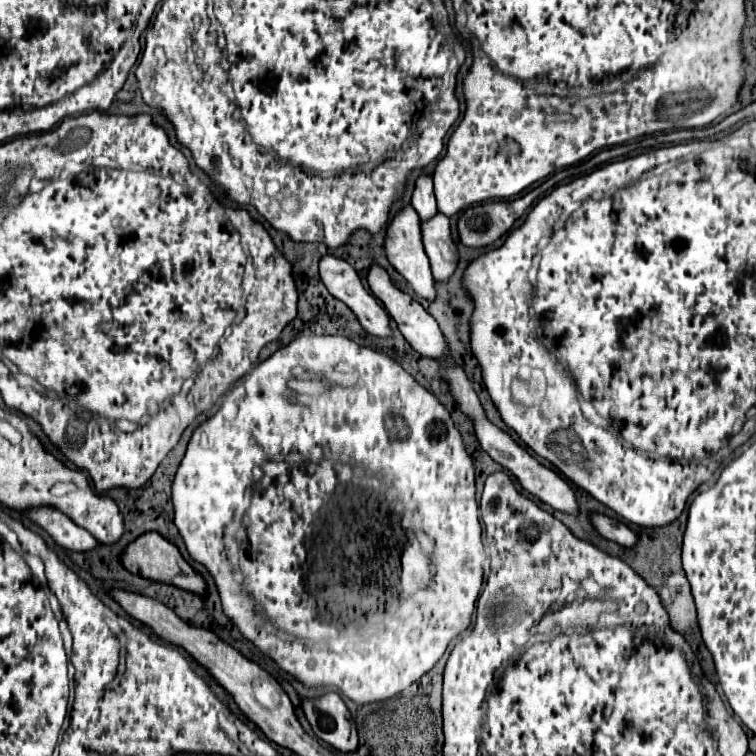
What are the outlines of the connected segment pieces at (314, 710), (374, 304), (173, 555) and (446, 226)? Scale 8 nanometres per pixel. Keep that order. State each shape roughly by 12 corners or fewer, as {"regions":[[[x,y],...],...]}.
{"regions":[[[339,694],[303,698],[317,738],[357,750],[357,728]],[[319,262],[321,280],[365,332],[391,338],[389,314],[349,262]],[[159,532],[121,556],[129,572],[203,596],[207,584]],[[447,216],[423,222],[423,246],[435,282],[449,282],[457,270]]]}

